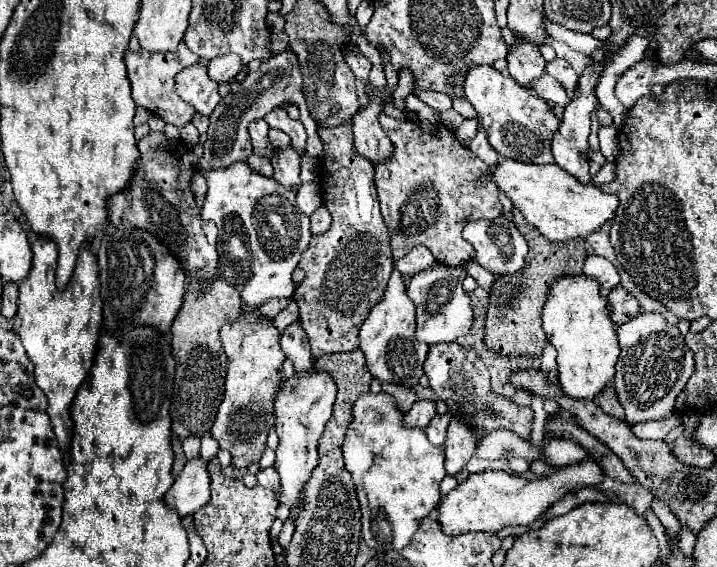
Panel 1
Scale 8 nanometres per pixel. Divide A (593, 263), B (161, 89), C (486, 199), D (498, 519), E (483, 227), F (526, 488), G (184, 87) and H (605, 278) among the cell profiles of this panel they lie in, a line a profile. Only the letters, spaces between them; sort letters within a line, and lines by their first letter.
A H
B
C
D F
E
G

